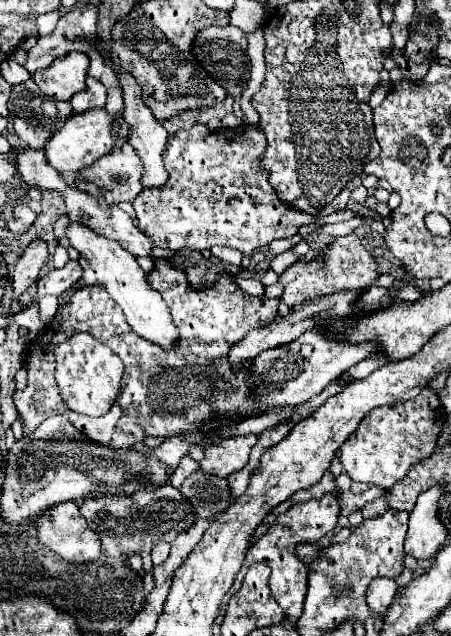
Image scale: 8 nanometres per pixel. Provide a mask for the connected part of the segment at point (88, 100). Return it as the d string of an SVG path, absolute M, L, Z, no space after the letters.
M92 76L86 78L86 88L74 94L70 100L74 112L86 112L90 108L104 108L104 102L106 102L106 86Z

